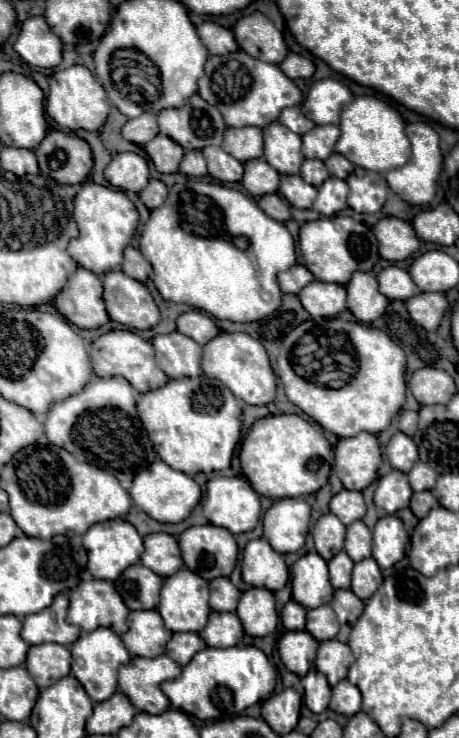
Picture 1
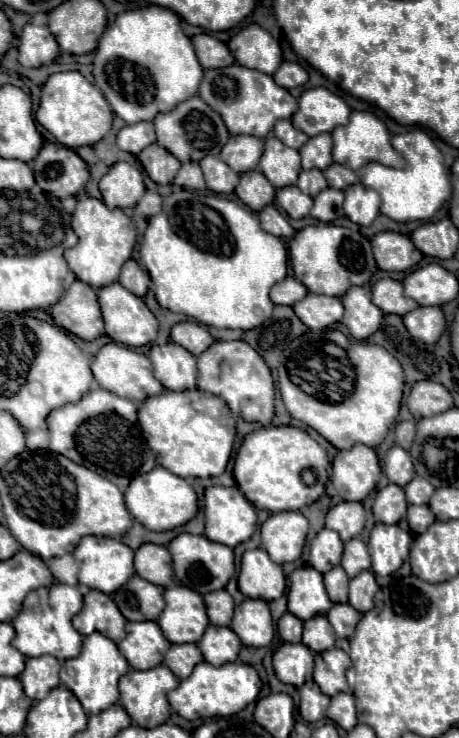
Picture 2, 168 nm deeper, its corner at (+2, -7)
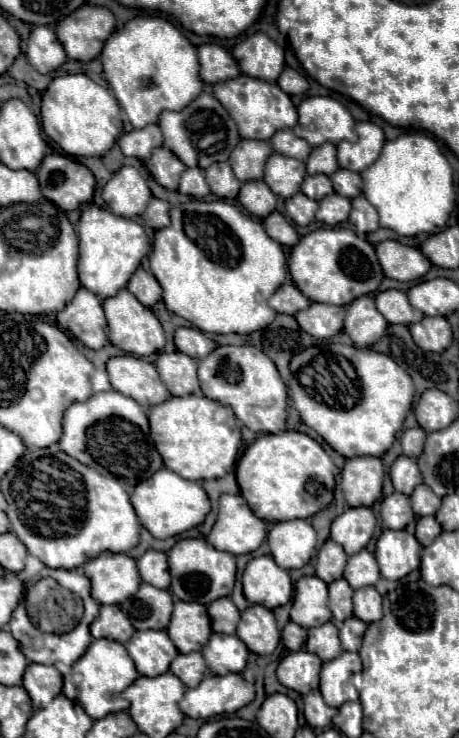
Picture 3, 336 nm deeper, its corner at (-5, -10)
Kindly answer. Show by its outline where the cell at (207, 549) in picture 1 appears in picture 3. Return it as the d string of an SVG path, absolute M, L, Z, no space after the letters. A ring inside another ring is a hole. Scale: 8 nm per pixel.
M203 537L177 541L173 549L167 553L167 561L169 561L169 573L171 573L171 593L177 599L209 605L215 599L229 597L233 591L235 571L237 571L235 555L211 547L209 543L205 543Z

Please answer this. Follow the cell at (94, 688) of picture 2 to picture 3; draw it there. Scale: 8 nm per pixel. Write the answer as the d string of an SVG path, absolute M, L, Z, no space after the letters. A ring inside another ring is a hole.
M95 639L85 655L73 663L71 673L63 677L63 695L75 699L75 703L79 703L87 715L91 715L91 719L103 719L109 713L129 709L129 703L121 699L119 693L125 691L137 677L139 673L135 671L135 663L131 663L131 657L121 643Z

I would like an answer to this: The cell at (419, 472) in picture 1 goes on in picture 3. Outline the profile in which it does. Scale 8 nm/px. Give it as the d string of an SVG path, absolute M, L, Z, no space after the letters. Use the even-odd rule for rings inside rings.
M427 485L415 487L411 495L411 507L415 515L435 515L439 511L439 503L441 503L441 497L437 497Z

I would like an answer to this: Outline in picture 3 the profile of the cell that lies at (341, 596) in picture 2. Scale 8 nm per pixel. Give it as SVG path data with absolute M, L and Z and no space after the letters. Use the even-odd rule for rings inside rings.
M337 579L335 583L329 585L329 609L333 613L335 623L343 623L343 619L349 619L353 615L351 599L353 589L345 579Z

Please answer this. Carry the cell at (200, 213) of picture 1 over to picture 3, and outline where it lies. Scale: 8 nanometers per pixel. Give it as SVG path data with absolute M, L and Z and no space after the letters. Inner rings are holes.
M191 199L171 209L171 225L157 231L149 254L150 271L163 287L163 301L169 311L187 319L203 333L241 333L259 331L275 319L275 311L267 305L269 297L285 281L285 253L273 241L261 221L227 201Z

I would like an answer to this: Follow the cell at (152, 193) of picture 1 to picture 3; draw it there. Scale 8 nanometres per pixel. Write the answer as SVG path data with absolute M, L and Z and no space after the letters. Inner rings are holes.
M153 197L145 209L145 213L141 215L141 219L145 221L145 225L153 227L153 229L163 229L169 223L169 203L163 199Z

